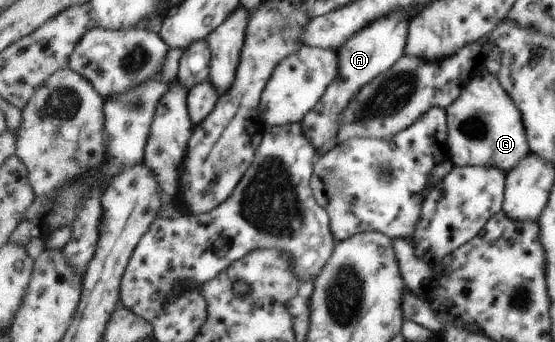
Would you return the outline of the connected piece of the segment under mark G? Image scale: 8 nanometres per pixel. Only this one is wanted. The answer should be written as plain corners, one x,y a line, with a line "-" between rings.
493,67
477,75
446,113
450,158
455,167
496,166
509,172
532,150
522,111
499,82

